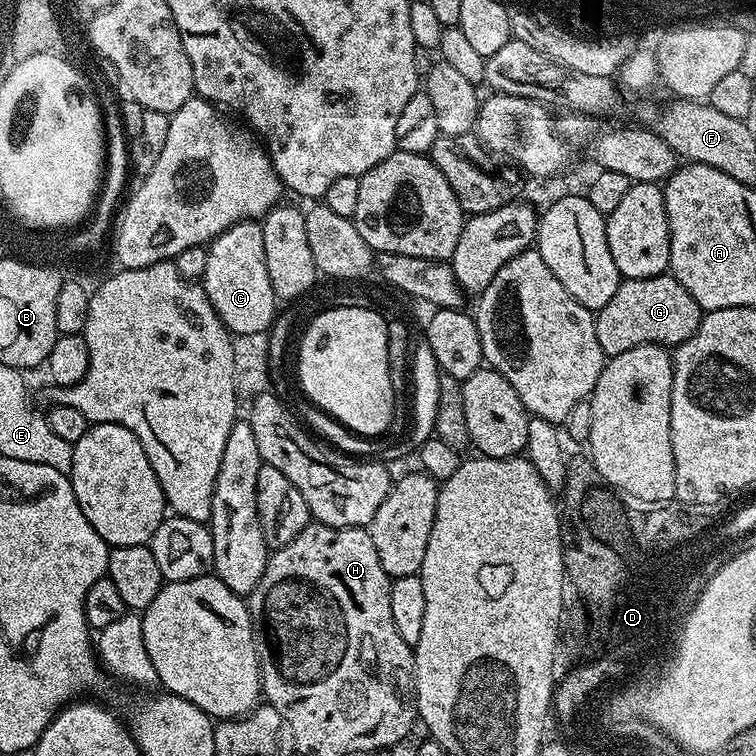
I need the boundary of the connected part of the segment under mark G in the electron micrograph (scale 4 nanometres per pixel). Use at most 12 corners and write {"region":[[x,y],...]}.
{"region":[[671,274],[621,279],[595,313],[608,358],[675,346],[702,309]]}

